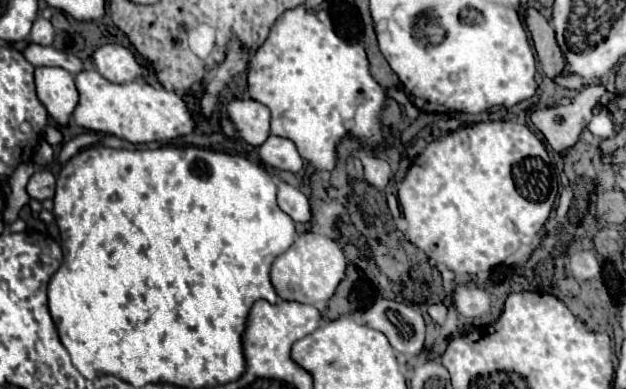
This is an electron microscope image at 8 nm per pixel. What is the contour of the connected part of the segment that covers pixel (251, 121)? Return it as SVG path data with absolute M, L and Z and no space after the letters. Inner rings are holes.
M232 99L226 113L234 121L238 135L252 147L260 147L270 135L270 111L252 99Z

